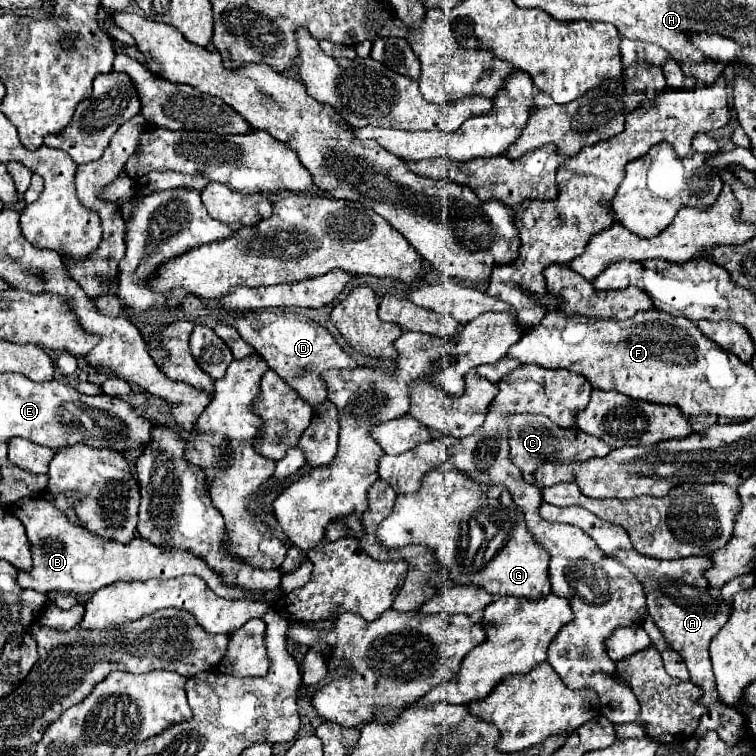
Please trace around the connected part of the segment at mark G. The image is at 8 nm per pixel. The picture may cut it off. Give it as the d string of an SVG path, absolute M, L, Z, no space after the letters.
M450 462L430 470L422 478L422 486L414 494L398 494L390 516L378 528L378 542L390 548L404 548L410 544L424 544L436 552L440 572L432 576L440 590L448 584L476 584L486 588L494 598L516 596L516 598L544 598L550 594L548 580L548 550L534 540L528 532L522 510L510 498L510 492L498 484L480 484L462 474Z

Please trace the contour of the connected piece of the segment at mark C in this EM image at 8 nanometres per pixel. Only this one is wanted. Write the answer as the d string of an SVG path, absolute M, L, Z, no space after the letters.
M518 414L510 420L510 460L520 468L526 482L534 482L534 472L544 462L584 462L596 456L606 456L612 448L602 442L600 438L594 438L590 434L582 434L578 428L560 428L554 422L550 422L546 416L536 414Z

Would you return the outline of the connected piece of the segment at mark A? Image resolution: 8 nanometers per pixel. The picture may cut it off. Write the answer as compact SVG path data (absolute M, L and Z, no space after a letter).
M542 502L540 516L548 522L564 522L564 524L574 524L574 526L582 528L610 558L618 560L620 564L624 564L632 570L632 574L644 586L644 592L648 598L648 614L654 618L658 628L664 632L666 642L688 664L690 680L704 690L700 704L708 708L708 714L704 714L704 718L700 720L700 730L696 732L696 738L700 738L698 734L704 730L716 730L718 736L728 746L734 746L744 732L744 718L742 718L742 714L738 714L738 710L734 710L734 706L716 702L718 690L714 686L714 674L712 674L712 664L710 664L710 654L708 654L708 646L710 646L714 634L718 634L718 630L730 618L732 604L724 602L720 590L712 588L706 582L704 572L710 568L710 558L694 556L694 558L680 558L680 560L672 560L672 562L658 562L654 558L646 558L634 550L630 536L626 534L626 530L622 526L602 522L600 518L590 514L586 508L578 508L578 506L562 510L558 506L550 506L550 504Z

